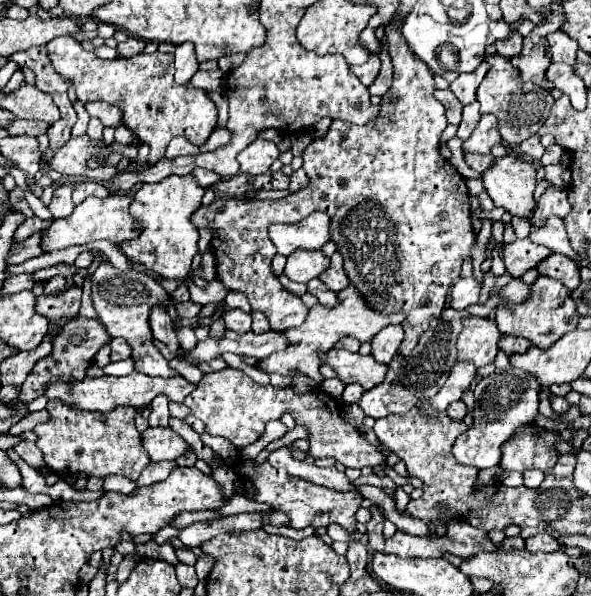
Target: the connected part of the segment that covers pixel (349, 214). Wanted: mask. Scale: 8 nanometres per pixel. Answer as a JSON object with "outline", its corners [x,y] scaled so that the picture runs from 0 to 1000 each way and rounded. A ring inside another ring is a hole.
{"outline":[[[679,40],[665,50],[651,47],[658,91],[665,101],[668,128],[658,154],[645,164],[641,191],[635,201],[601,211],[594,205],[563,201],[550,228],[533,232],[513,255],[513,279],[523,295],[523,309],[479,336],[411,336],[411,332],[364,332],[354,346],[337,349],[323,366],[333,383],[360,372],[360,416],[367,433],[367,466],[387,483],[404,487],[421,500],[428,520],[452,530],[459,554],[486,554],[513,544],[519,513],[509,500],[486,490],[479,477],[459,456],[459,430],[469,426],[453,394],[460,374],[501,376],[530,352],[557,359],[563,379],[563,406],[580,430],[587,466],[607,483],[618,510],[635,523],[665,523],[665,510],[675,510],[675,523],[685,527],[682,554],[685,567],[675,581],[679,597],[695,597],[709,564],[726,550],[726,540],[753,517],[756,490],[777,470],[783,436],[797,436],[797,413],[804,409],[804,386],[797,379],[797,346],[783,295],[743,258],[743,225],[756,211],[753,178],[733,161],[736,138],[733,121],[689,81],[675,54]]]}

